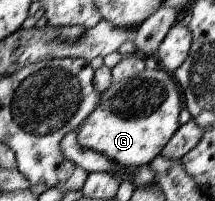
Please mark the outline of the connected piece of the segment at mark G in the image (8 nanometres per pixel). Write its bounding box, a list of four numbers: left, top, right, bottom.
[76,66,183,168]

